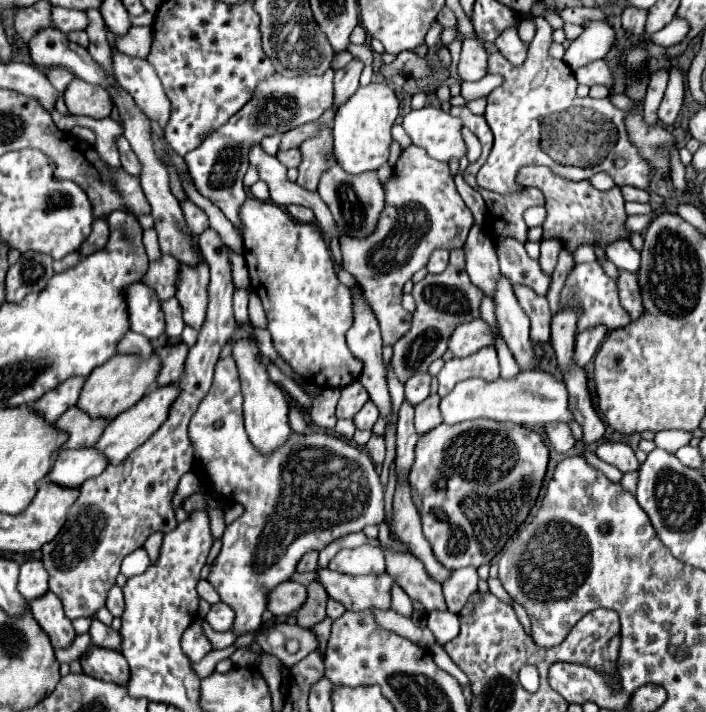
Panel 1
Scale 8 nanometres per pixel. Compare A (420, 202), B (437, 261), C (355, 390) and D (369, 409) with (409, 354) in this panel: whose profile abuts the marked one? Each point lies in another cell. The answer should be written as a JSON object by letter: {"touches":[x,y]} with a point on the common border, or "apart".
{"A":{"touches":[407,330]},"B":{"touches":[445,268]},"C":"apart","D":"apart"}

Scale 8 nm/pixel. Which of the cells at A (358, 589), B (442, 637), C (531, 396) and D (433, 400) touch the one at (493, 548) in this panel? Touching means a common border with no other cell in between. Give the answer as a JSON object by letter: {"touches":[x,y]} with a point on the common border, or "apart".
{"A":"apart","B":"apart","C":{"touches":[489,419]},"D":{"touches":[431,429]}}

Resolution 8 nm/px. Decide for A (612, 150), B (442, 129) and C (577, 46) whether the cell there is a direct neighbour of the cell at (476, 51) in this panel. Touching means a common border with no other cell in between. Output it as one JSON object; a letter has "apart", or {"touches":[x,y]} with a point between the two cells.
{"A":{"touches":[487,64]},"B":"apart","C":"apart"}

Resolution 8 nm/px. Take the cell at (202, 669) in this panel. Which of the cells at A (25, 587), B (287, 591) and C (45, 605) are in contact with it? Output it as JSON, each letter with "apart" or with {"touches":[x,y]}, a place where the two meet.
{"A":"apart","B":"apart","C":"apart"}

